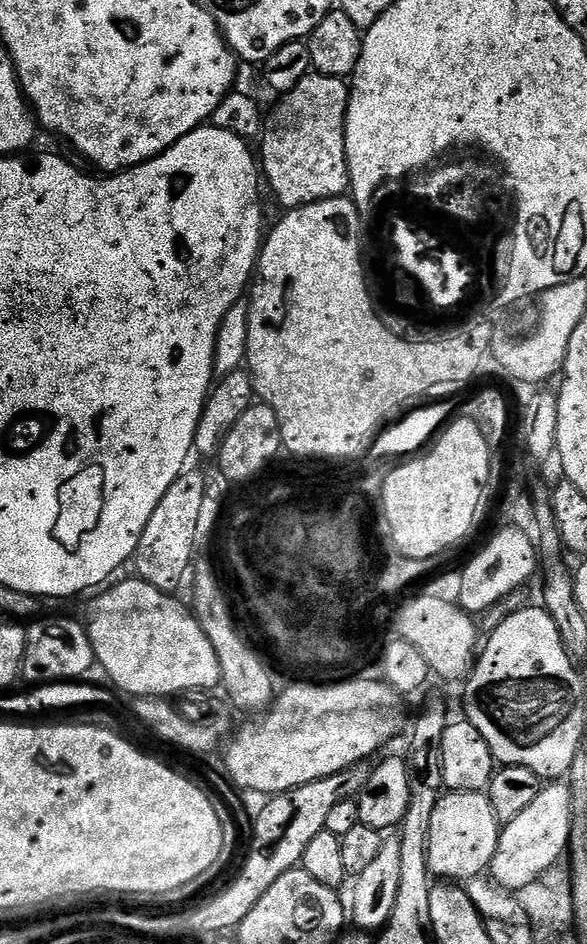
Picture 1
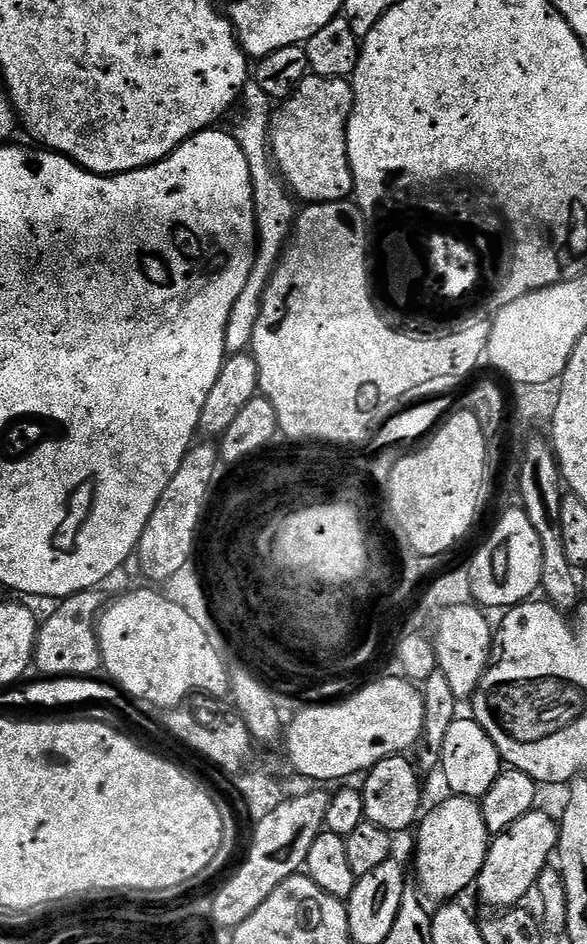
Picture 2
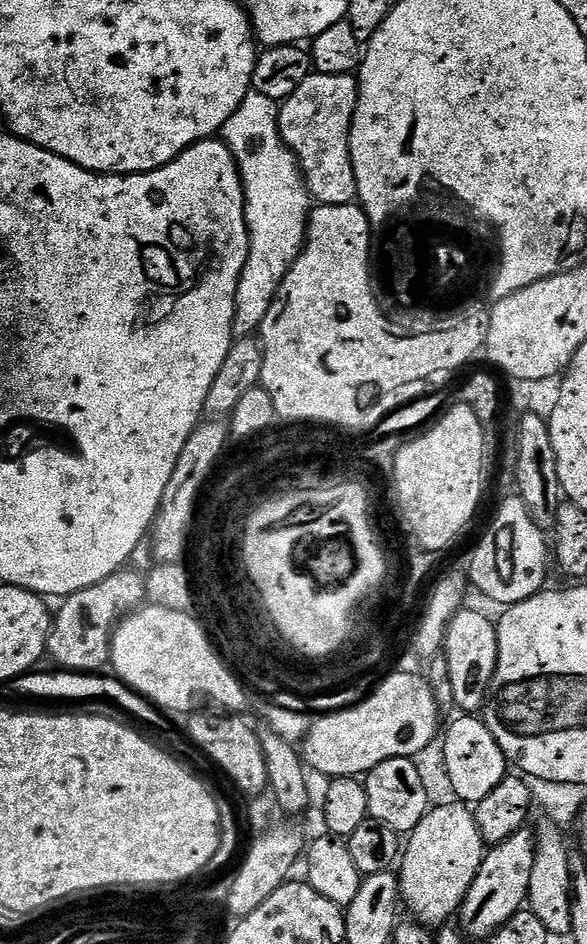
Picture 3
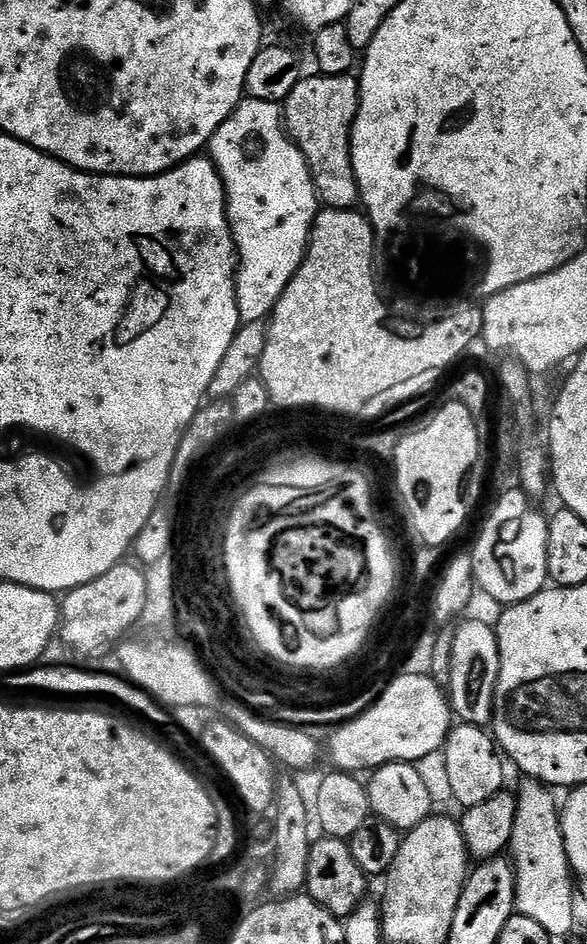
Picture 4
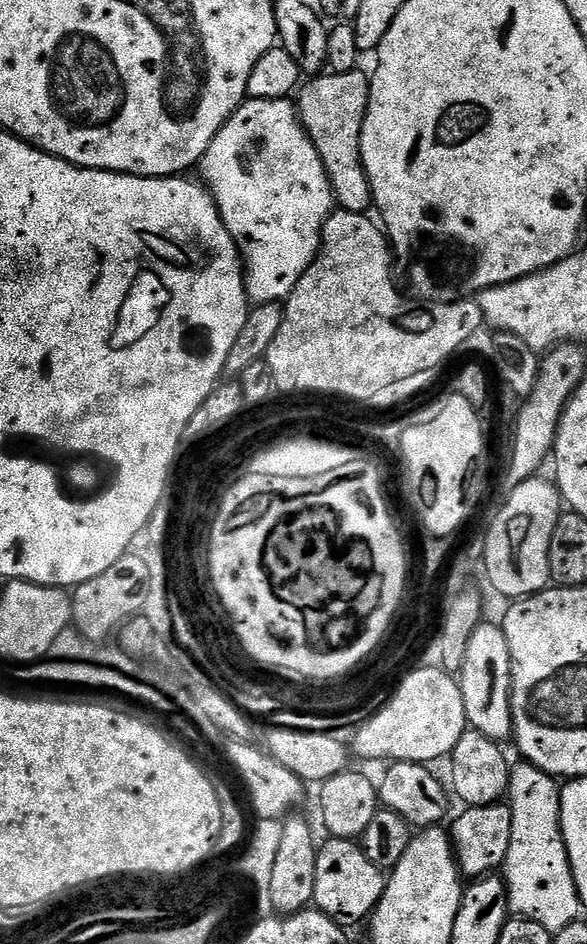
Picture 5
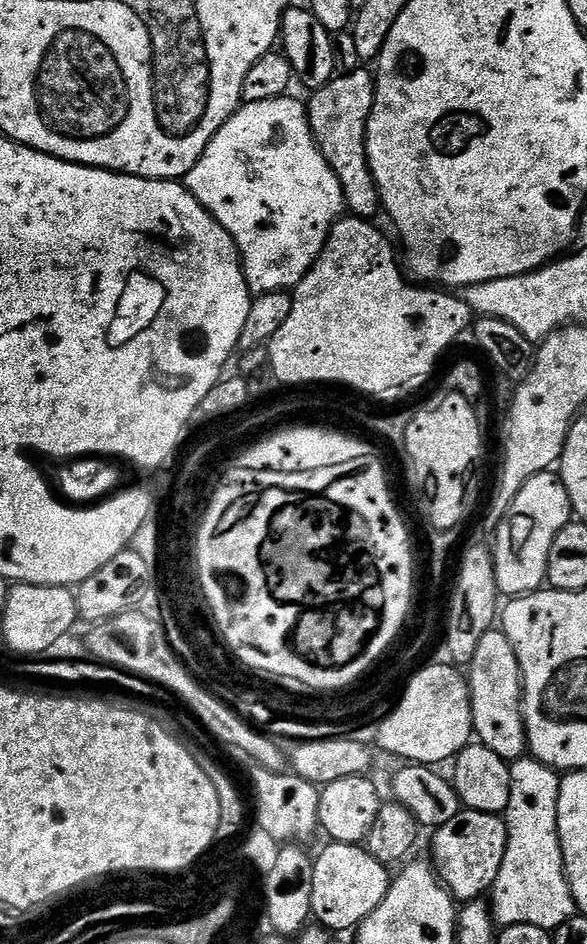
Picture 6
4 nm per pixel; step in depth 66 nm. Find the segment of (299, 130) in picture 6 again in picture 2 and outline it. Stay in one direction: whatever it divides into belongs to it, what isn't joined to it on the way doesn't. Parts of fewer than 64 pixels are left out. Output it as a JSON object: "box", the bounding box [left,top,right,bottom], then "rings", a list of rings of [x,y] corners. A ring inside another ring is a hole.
{"box":[226,82,298,354],"rings":[[[254,82],[244,85],[242,100],[243,103],[248,103],[248,109],[245,110],[240,125],[234,128],[234,135],[238,146],[242,146],[242,154],[246,154],[246,162],[250,162],[258,247],[256,258],[252,262],[250,278],[246,282],[246,286],[242,286],[242,294],[238,294],[238,302],[234,302],[234,310],[230,310],[230,322],[226,326],[226,353],[228,354],[249,351],[254,334],[254,322],[258,322],[260,303],[264,297],[264,288],[268,285],[268,278],[276,269],[276,264],[292,235],[294,221],[298,215],[297,209],[292,209],[293,197],[286,191],[285,185],[274,175],[274,168],[270,163],[268,126],[274,112],[273,105],[266,93]]]}

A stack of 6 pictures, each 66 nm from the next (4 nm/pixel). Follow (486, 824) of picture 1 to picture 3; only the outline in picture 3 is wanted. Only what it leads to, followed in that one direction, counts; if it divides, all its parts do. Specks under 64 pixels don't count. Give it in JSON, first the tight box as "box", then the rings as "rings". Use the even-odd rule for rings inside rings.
{"box":[398,802,486,926],"rings":[[[460,802],[440,804],[429,807],[428,812],[418,822],[413,832],[407,833],[406,843],[402,848],[402,855],[398,860],[398,879],[400,881],[400,895],[403,907],[408,907],[413,917],[425,926],[443,925],[457,915],[464,895],[470,890],[474,878],[478,874],[478,866],[482,866],[486,845],[482,834],[476,825],[476,818],[471,807]]]}

